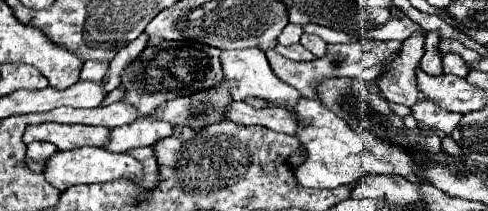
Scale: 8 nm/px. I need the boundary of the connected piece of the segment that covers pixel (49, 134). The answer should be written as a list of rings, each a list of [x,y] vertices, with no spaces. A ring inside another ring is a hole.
[[[31,124],[25,128],[23,142],[51,142],[59,150],[73,150],[81,146],[105,146],[109,142],[111,130],[105,126],[85,126],[85,124]]]

